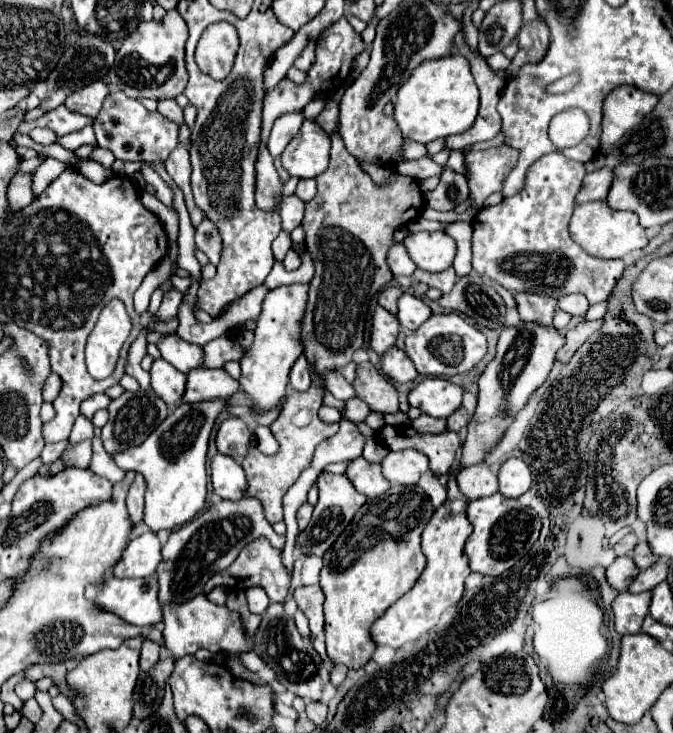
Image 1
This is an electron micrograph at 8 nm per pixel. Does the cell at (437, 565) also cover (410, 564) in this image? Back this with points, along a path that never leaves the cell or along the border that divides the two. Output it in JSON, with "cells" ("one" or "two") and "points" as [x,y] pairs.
{"cells":"two","points":[[385,613],[386,610],[392,607],[392,604],[395,604],[414,587],[418,578],[426,569],[427,560],[421,549],[421,537],[435,511]]}

